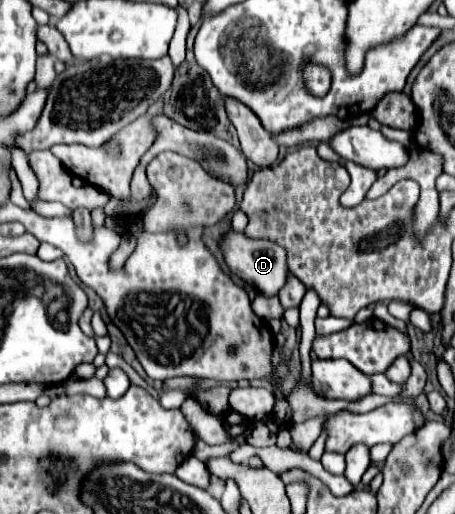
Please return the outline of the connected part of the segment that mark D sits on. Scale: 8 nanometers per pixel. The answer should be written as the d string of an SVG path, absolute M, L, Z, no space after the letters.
M227 233L221 241L219 241L221 249L223 249L223 257L231 269L231 273L235 273L239 279L243 279L247 285L251 285L255 291L273 297L279 295L279 291L283 289L283 285L287 283L287 275L289 275L289 267L287 267L287 251L271 241L257 241L257 239L249 239L245 237L245 233Z

